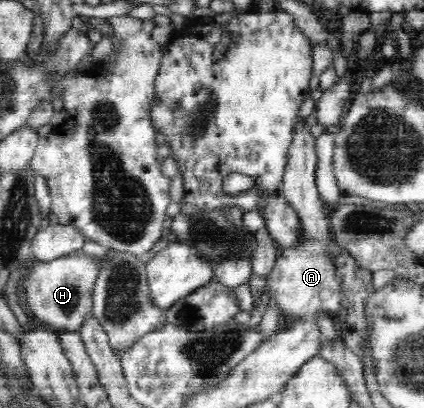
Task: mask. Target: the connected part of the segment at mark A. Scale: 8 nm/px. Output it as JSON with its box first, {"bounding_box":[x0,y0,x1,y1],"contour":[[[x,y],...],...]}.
{"bounding_box":[266,117,342,320],"contour":[[[299,117],[294,127],[292,143],[289,147],[289,159],[279,191],[282,191],[287,203],[296,211],[300,221],[300,234],[303,235],[300,247],[283,248],[275,265],[266,276],[267,299],[276,301],[280,309],[281,320],[287,316],[311,318],[316,311],[338,312],[342,303],[335,263],[330,254],[330,219],[324,213],[324,203],[315,185],[317,171],[317,153],[315,138],[306,126],[306,119]]]}

